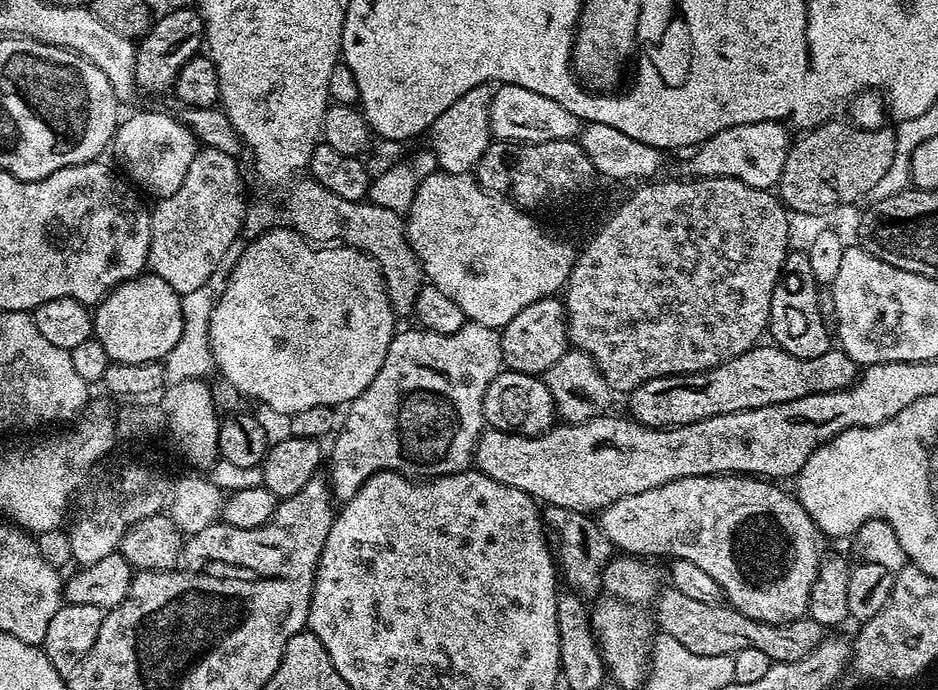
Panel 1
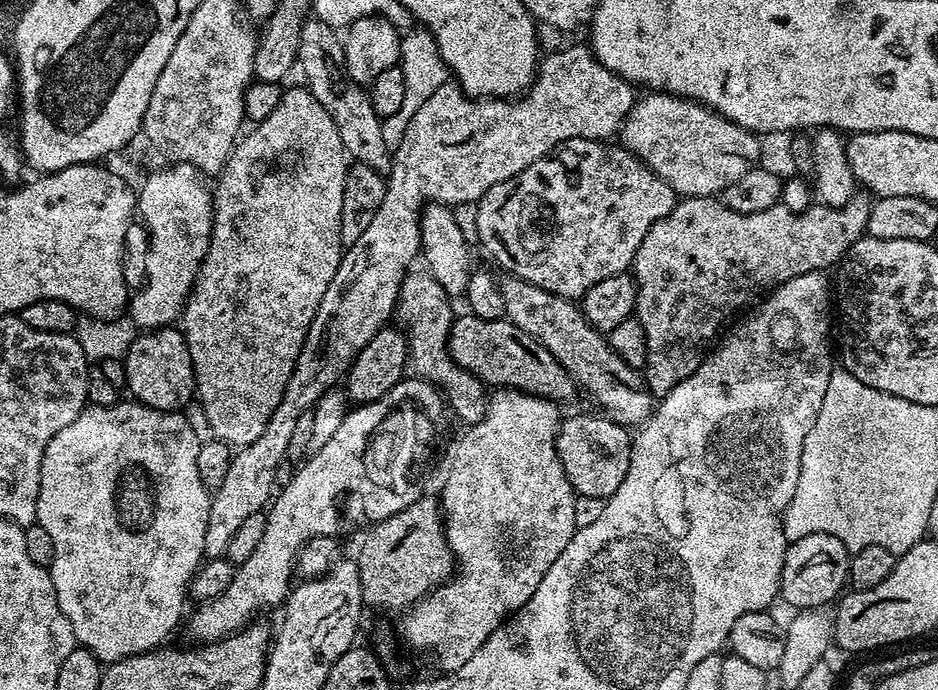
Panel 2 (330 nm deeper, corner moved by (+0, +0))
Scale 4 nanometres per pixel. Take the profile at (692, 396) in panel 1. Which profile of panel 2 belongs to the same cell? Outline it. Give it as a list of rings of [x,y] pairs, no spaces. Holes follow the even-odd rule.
[[[471,314],[457,315],[448,335],[448,355],[458,366],[484,381],[485,385],[497,389],[516,388],[519,392],[529,392],[531,396],[541,396],[547,400],[565,402],[578,393],[578,385],[572,375],[526,330],[518,330],[507,318],[487,320]]]

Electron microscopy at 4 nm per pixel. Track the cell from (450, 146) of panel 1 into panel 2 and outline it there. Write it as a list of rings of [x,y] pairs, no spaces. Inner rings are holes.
[[[587,43],[576,44],[573,48],[564,48],[561,52],[552,52],[547,56],[548,53],[539,61],[536,79],[519,98],[473,98],[465,96],[459,84],[447,82],[419,106],[400,144],[392,152],[392,169],[386,177],[382,206],[378,214],[374,214],[370,226],[366,226],[364,233],[358,237],[358,242],[343,249],[338,270],[334,278],[330,278],[326,294],[322,294],[314,322],[310,322],[310,330],[302,342],[296,369],[290,374],[290,382],[286,382],[282,400],[278,406],[274,406],[274,414],[270,414],[270,422],[266,422],[266,430],[262,430],[254,442],[243,445],[233,455],[226,470],[226,478],[222,478],[220,487],[211,493],[210,522],[206,526],[204,543],[205,557],[223,557],[238,526],[242,526],[250,514],[265,511],[274,496],[275,467],[287,457],[298,418],[311,412],[323,395],[333,391],[339,380],[341,383],[345,379],[349,366],[354,358],[358,358],[362,346],[366,346],[366,342],[370,342],[370,338],[374,338],[374,334],[378,334],[393,319],[396,299],[400,296],[400,284],[422,252],[420,214],[424,205],[429,202],[449,206],[477,203],[484,197],[486,190],[490,190],[490,186],[498,186],[498,182],[506,182],[506,178],[522,174],[526,166],[538,162],[538,158],[549,156],[567,140],[604,142],[609,139],[607,136],[615,132],[617,135],[623,129],[624,119],[638,99],[637,89],[633,85],[598,63]]]

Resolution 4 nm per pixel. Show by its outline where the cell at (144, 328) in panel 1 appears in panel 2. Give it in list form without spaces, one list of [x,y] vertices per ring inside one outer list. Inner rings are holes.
[[[179,327],[153,328],[137,335],[123,358],[126,388],[132,391],[133,401],[163,412],[178,412],[193,403],[196,375],[188,343]]]

